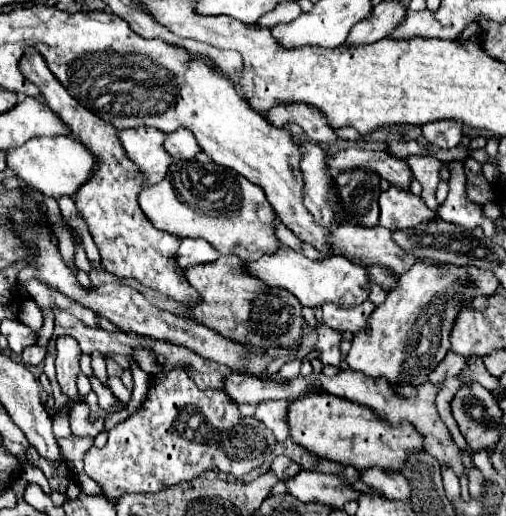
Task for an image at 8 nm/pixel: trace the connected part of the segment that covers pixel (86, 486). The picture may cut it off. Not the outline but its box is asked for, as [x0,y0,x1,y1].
[77,471,104,495]

